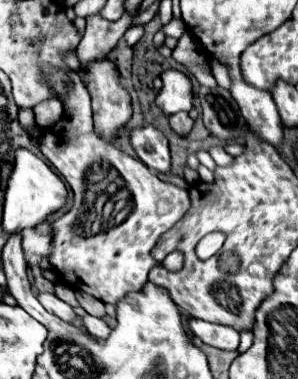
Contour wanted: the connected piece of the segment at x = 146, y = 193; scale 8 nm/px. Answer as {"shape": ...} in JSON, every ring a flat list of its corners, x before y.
{"shape":[[44,67,44,75,50,81,52,89,60,95,66,113,56,125,46,129,46,135,40,141,40,151,62,173,64,179,70,179,68,185,74,191,72,209,52,223,54,251,50,255,50,263,62,277,66,277,66,285,90,293,104,303,118,303,124,295,138,291,148,281,148,271,152,269,152,265,156,265,154,257,150,255,152,247,172,225,176,225,184,217,184,213,188,213,192,201,188,197,188,189,160,181,158,175,152,173,142,161,122,153,118,147,98,137,92,127,90,97,78,75,66,75,64,71,52,67]]}

